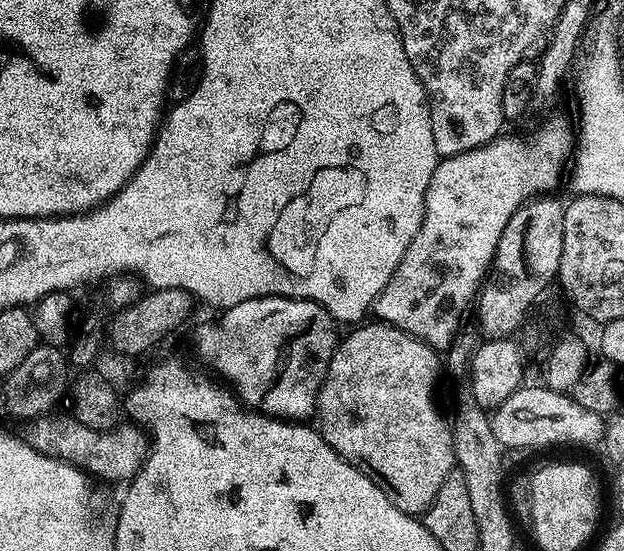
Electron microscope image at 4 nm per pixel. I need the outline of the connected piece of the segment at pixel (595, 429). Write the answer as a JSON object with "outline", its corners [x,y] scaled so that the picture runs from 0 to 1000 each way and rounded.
{"outline":[[[864,695],[848,699],[816,717],[816,724],[785,751],[790,789],[808,817],[870,815],[875,808],[958,809],[965,802],[968,751],[939,744],[907,713],[894,713]]]}

